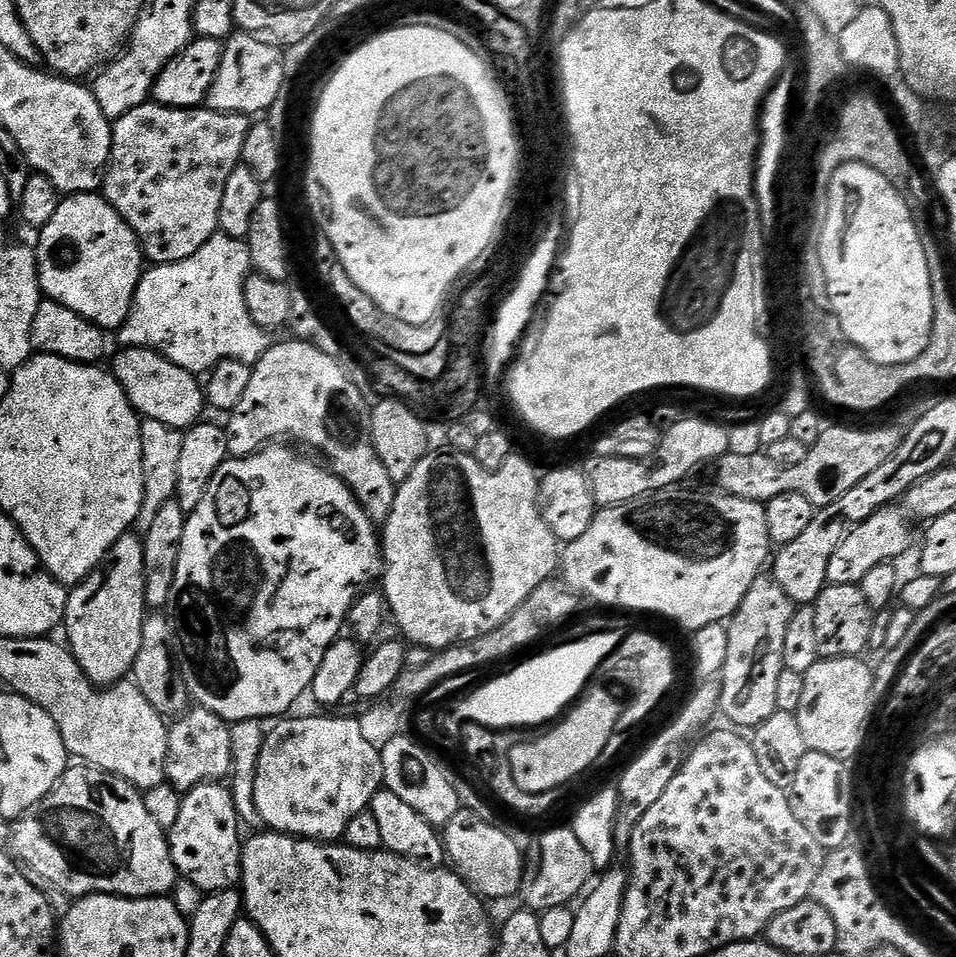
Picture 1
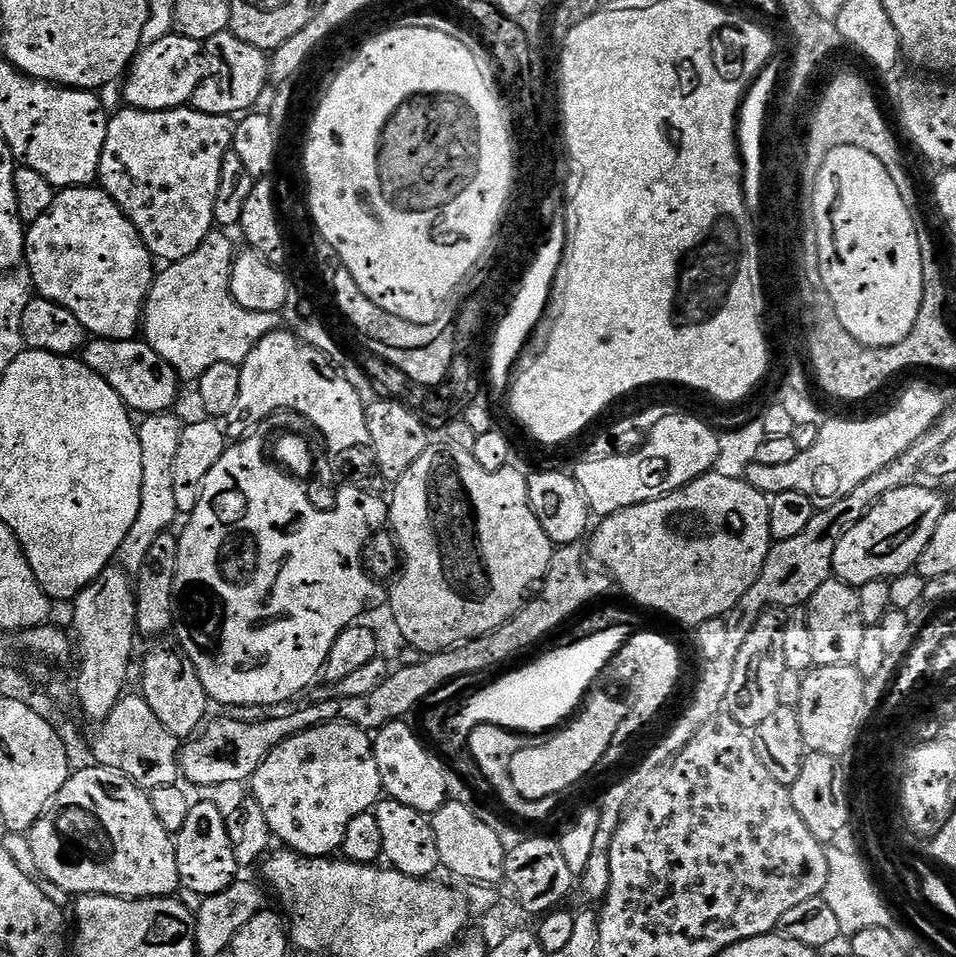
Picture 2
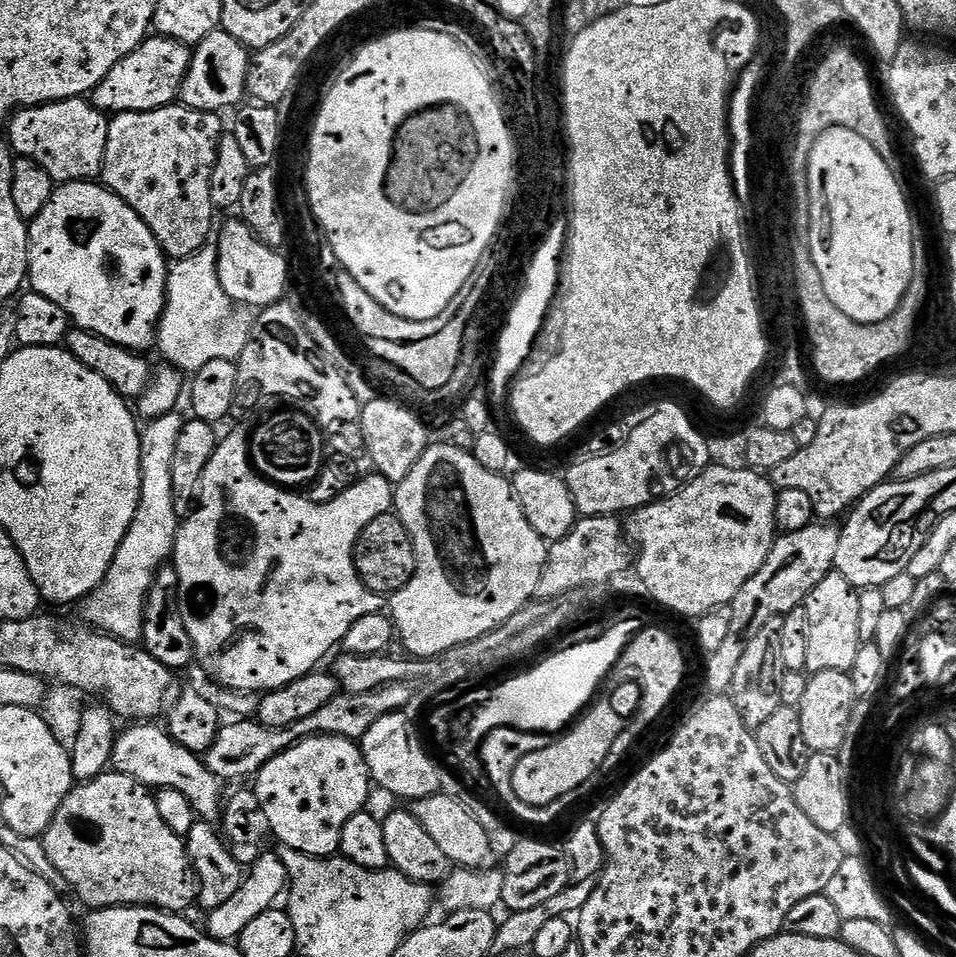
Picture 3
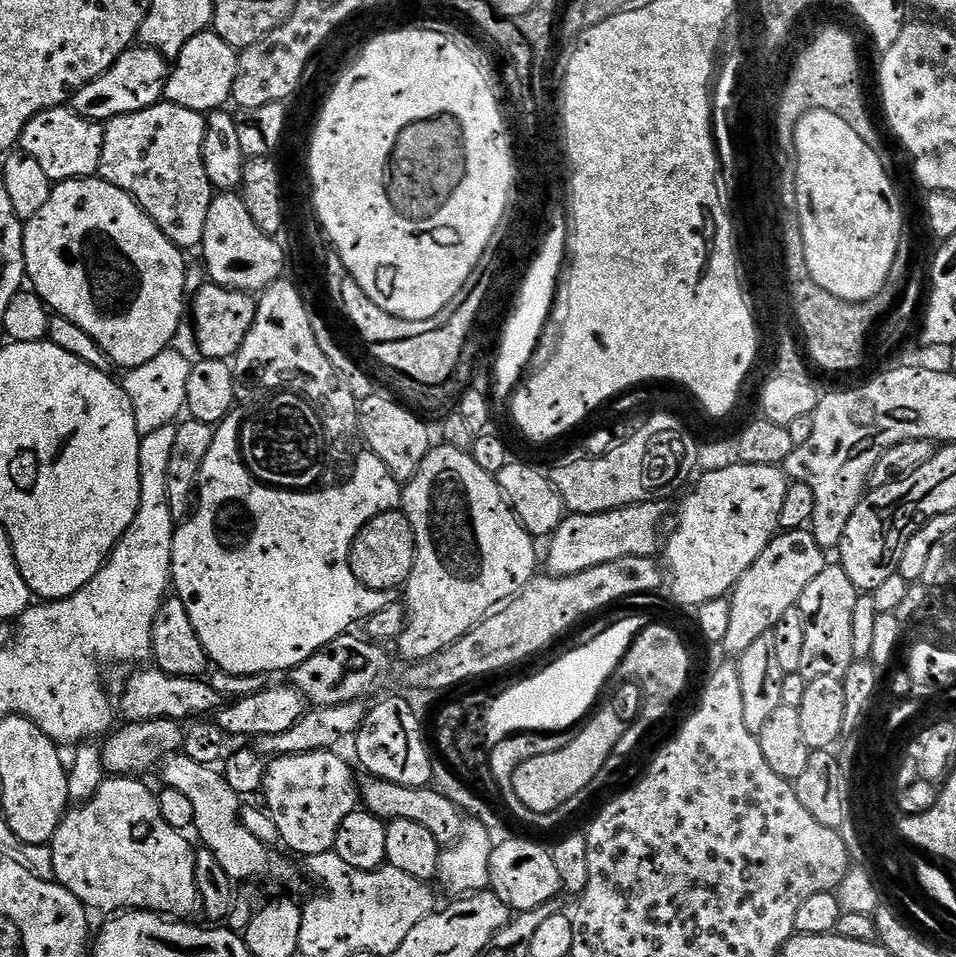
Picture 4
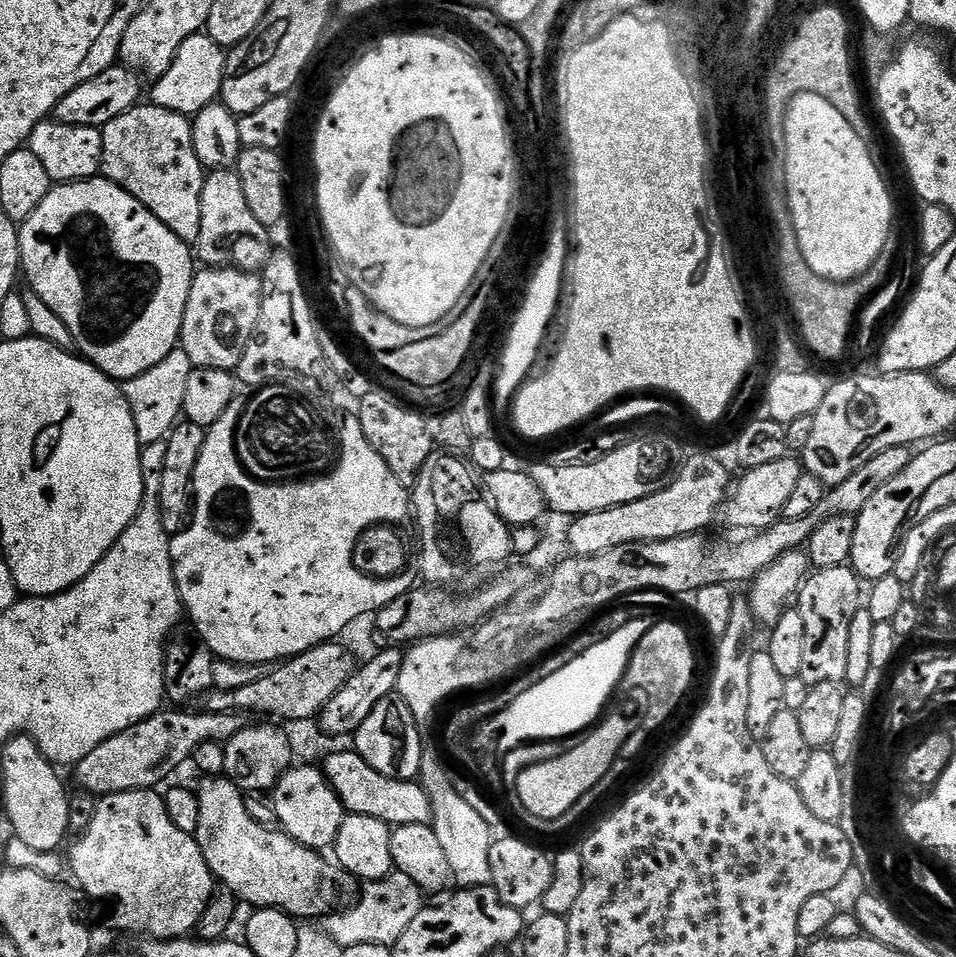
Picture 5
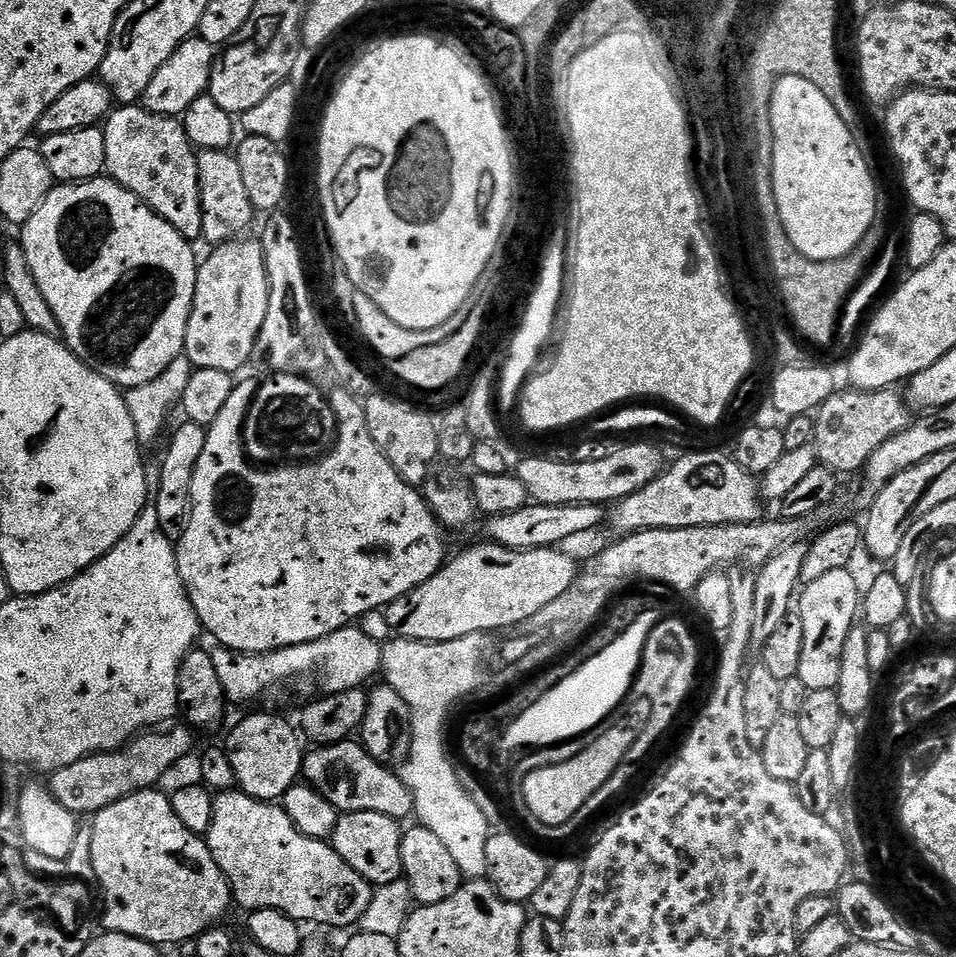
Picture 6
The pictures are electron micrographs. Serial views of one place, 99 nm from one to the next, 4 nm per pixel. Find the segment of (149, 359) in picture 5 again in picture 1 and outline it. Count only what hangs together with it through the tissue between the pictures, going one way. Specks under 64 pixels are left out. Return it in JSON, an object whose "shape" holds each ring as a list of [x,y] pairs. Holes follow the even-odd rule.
{"shape":[[[78,192],[63,197],[54,210],[54,218],[39,229],[40,241],[34,244],[36,269],[40,275],[40,290],[47,299],[56,300],[62,306],[74,310],[91,324],[105,330],[119,330],[128,320],[136,287],[146,268],[146,257],[140,246],[140,238],[110,206],[103,195],[96,192]]]}

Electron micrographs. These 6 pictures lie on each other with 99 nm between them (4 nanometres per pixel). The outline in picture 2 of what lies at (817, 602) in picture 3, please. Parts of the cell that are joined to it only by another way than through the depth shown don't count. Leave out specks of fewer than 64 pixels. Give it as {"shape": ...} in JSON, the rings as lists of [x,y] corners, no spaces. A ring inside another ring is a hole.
{"shape":[[[833,578],[818,586],[818,590],[814,590],[806,607],[815,667],[855,664],[861,649],[862,638],[866,635],[859,591],[853,585]]]}

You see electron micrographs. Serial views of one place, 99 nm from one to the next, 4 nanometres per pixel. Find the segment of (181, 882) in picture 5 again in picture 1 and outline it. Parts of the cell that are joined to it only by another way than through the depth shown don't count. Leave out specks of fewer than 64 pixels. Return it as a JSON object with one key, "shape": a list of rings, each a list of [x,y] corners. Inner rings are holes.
{"shape":[[[69,766],[60,781],[31,808],[26,815],[11,825],[13,857],[28,872],[42,874],[46,882],[54,882],[58,890],[66,890],[73,898],[81,896],[130,896],[151,898],[168,896],[178,883],[178,873],[168,849],[166,830],[154,822],[141,789],[115,776],[91,766]]]}

